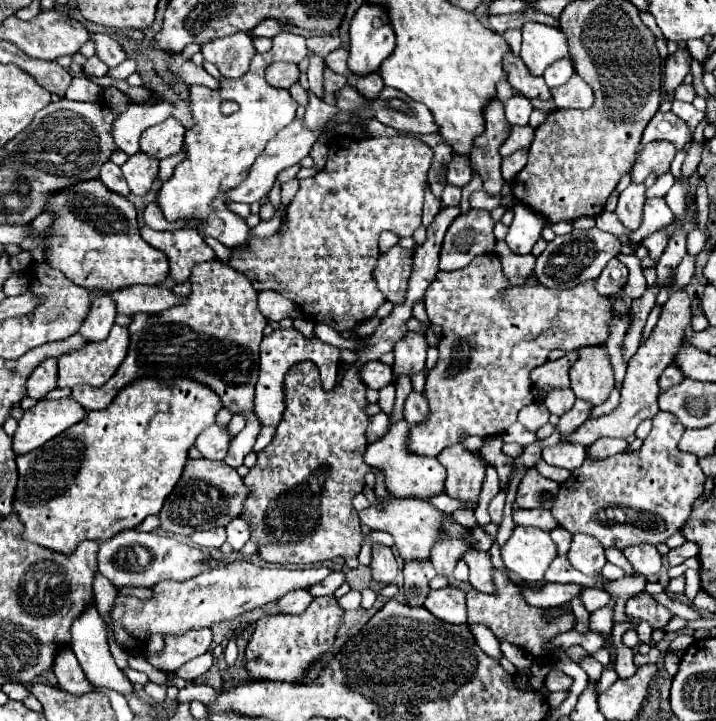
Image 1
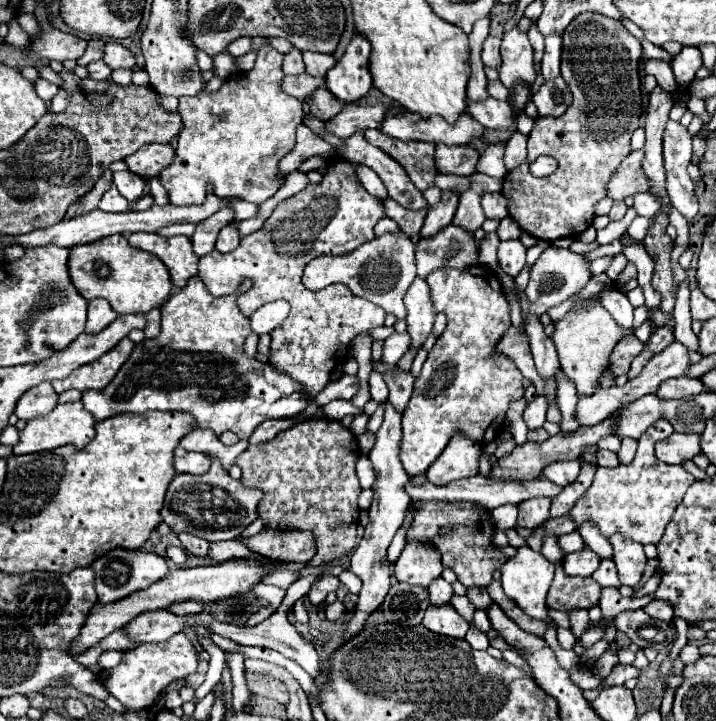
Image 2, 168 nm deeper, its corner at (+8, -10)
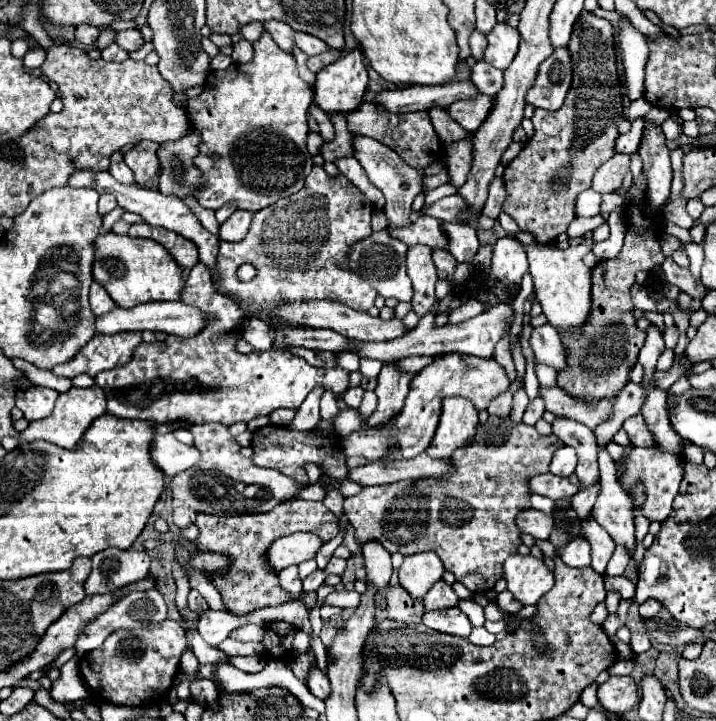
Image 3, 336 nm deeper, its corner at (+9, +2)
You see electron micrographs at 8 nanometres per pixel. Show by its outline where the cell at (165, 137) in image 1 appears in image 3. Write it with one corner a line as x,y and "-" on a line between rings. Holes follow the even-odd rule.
143,140
135,144
129,152
125,152
123,160
133,170
137,184
145,184
147,180
151,180
157,174
159,170
157,150
159,150
159,144
151,140

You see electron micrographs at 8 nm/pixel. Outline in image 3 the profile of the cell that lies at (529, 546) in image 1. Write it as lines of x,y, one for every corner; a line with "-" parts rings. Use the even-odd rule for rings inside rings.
513,554
505,564
505,580
511,594
527,604
537,604
539,598
553,588
553,572
543,560
531,554

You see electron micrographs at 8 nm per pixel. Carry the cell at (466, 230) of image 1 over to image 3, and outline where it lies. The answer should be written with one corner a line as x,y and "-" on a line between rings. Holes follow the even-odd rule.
421,216
417,222
397,228
393,232
395,238
399,238
401,242
405,242
409,248
415,244
423,244
429,248
447,248
449,246
449,238
441,228
443,220
433,218
433,216

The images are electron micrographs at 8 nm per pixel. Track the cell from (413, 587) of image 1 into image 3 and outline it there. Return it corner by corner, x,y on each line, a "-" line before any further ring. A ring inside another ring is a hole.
401,584
387,588
387,616
403,624
419,624
423,616
423,600
411,598

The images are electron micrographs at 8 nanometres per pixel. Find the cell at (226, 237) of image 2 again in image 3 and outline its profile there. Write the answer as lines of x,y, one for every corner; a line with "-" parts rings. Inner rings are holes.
269,32
253,42
253,48
255,56
251,62
211,72
203,92
187,102
191,128
201,134
199,156
195,156
193,164
201,170
205,182
195,190
197,202
205,208
221,208
225,202
235,202
243,208
219,227
219,238
227,242
245,238
251,212
303,188
313,166
311,154
305,150
309,132
307,108
313,100
313,90
299,78
295,58
283,52
-
211,154
219,154
221,160
213,162

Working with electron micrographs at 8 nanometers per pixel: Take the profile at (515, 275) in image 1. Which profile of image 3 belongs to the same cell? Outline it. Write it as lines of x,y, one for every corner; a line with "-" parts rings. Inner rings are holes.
537,396
535,400
529,402
529,406
527,406
527,410
525,410
525,416
523,416
523,422
525,422
525,424
535,424
535,422
543,416
543,412
545,412
543,398

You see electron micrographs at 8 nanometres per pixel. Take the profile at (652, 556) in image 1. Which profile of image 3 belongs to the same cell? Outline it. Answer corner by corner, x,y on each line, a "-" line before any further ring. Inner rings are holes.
605,446
599,448
599,470
601,470
601,490
591,512
593,520
609,532
615,544
625,546
629,556
633,556
637,544
633,504
615,480
615,462
607,454

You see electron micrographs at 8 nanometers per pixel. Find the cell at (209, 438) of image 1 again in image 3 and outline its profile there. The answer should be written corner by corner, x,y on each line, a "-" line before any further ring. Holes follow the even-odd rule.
157,434
151,446
151,458
155,464
169,476
173,478
175,474
195,466
199,462
199,450
195,446
181,444
175,440
175,436
169,434

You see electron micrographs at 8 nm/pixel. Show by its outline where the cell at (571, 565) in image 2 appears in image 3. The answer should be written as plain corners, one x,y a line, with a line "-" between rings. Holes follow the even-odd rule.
583,538
571,540
571,544
561,548
561,558
567,566
583,568
591,564
591,546

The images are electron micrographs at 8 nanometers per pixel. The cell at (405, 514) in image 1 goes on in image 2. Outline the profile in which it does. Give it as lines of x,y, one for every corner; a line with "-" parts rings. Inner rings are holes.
408,542
404,554
394,564
394,576
400,582
428,588
428,584
442,576
442,562
436,548
430,544

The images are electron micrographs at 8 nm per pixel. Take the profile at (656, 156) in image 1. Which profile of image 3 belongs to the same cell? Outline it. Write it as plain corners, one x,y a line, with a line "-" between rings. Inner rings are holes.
615,154
611,160
599,166
599,172
595,172
591,188
595,188
595,192
601,194
619,190
625,174
629,172
629,164
631,164
629,154

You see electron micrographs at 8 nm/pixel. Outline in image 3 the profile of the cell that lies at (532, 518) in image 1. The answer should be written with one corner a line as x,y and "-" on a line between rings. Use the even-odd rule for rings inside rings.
599,484
591,486
589,490
577,492
577,494
571,498
571,508
575,510
577,518
583,518
583,516
589,516
589,514
591,514
591,508
593,508
593,504
595,504
597,492
599,492

